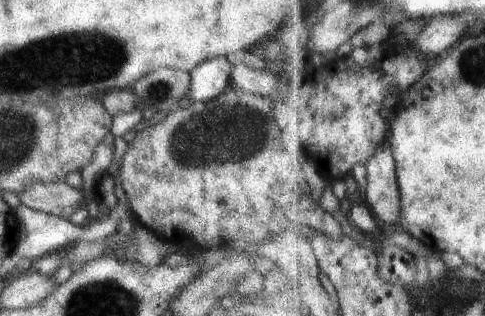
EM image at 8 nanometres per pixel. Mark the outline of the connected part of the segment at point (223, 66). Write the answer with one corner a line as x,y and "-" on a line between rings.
220,57
212,59
189,72
190,88
188,96
191,103
206,104
222,96
232,83
230,78
231,59

